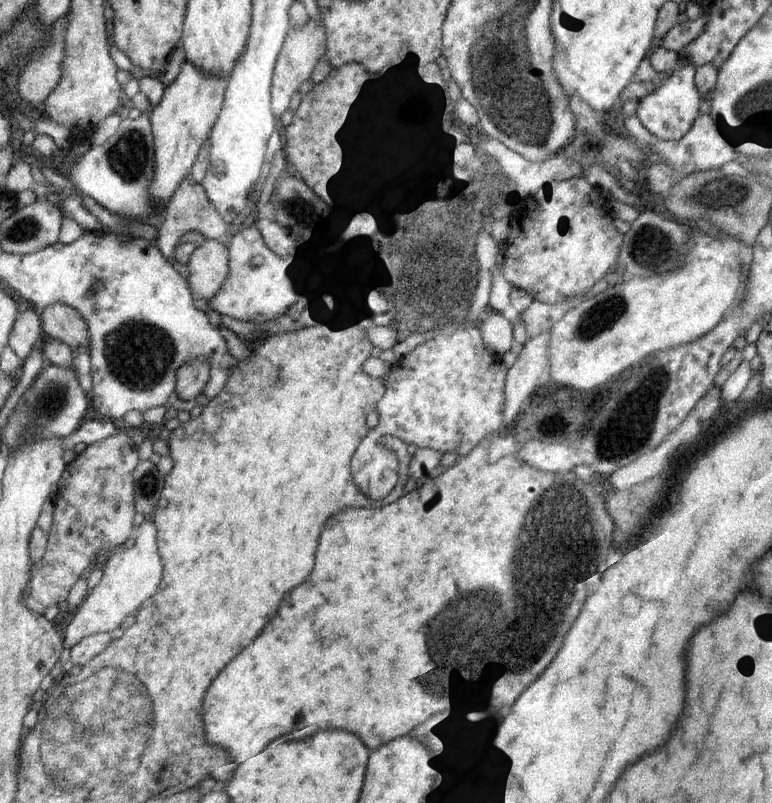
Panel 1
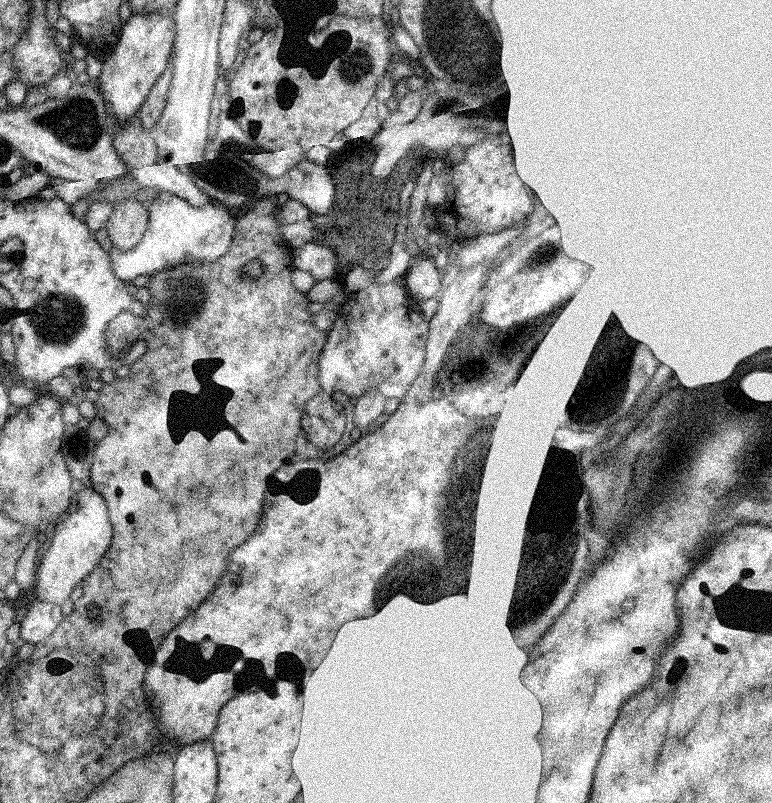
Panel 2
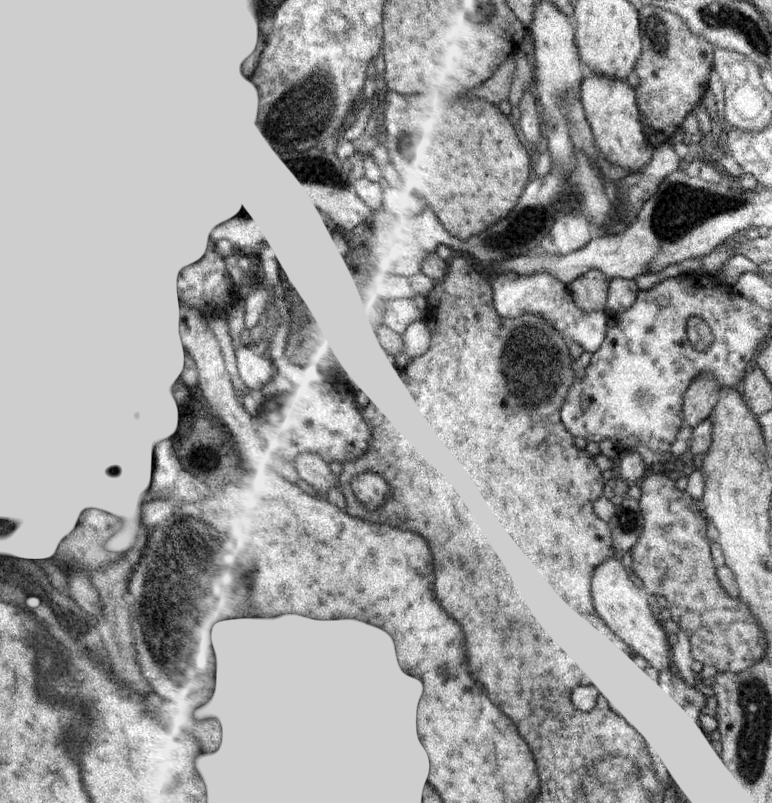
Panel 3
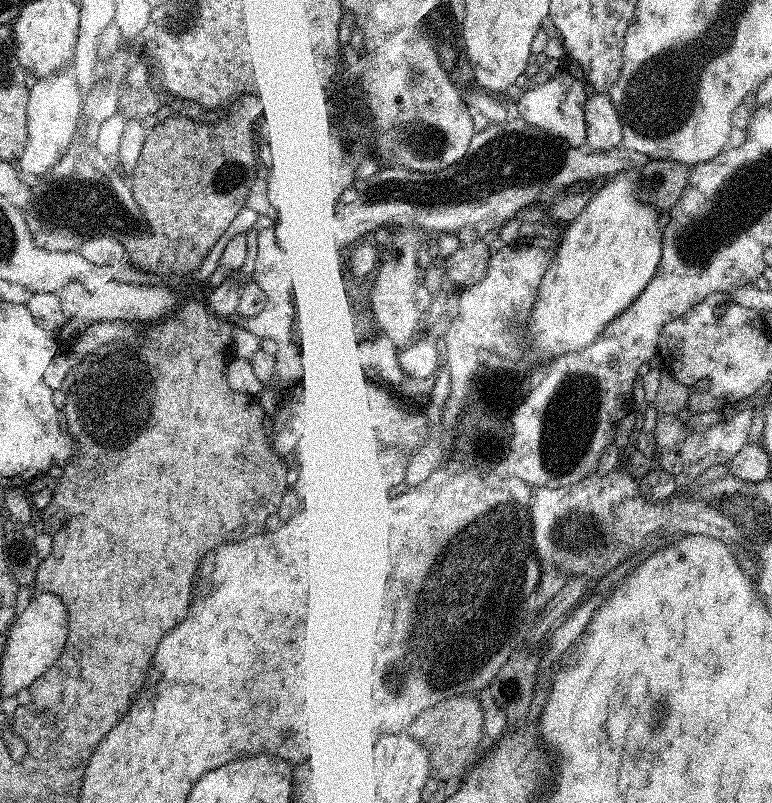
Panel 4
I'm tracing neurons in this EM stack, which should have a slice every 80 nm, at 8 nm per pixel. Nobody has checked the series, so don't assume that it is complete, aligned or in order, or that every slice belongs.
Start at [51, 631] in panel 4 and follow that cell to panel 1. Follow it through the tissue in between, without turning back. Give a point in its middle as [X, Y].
[129, 576]

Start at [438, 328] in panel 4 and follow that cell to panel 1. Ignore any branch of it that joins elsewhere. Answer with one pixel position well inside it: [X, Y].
[496, 331]

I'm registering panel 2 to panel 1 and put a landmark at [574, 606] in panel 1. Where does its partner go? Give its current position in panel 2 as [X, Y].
[577, 556]

